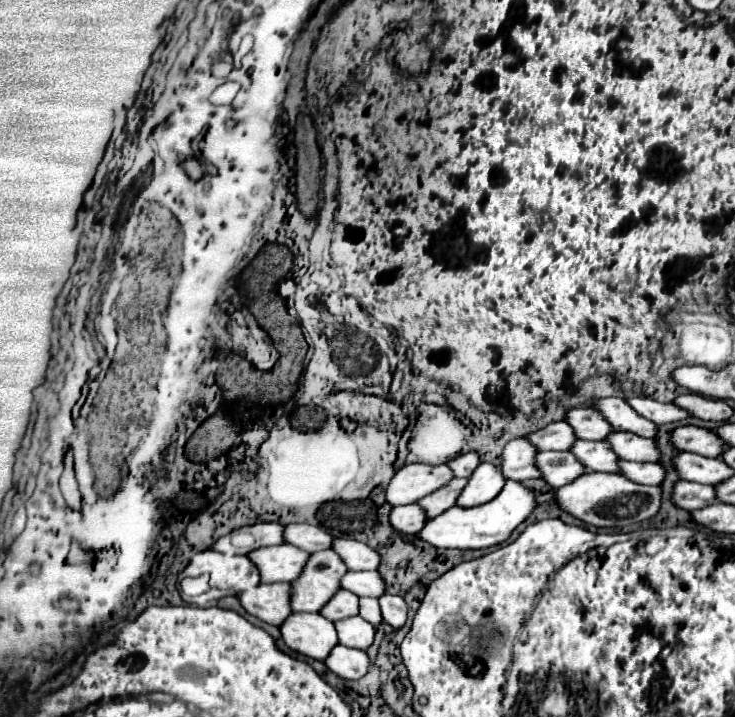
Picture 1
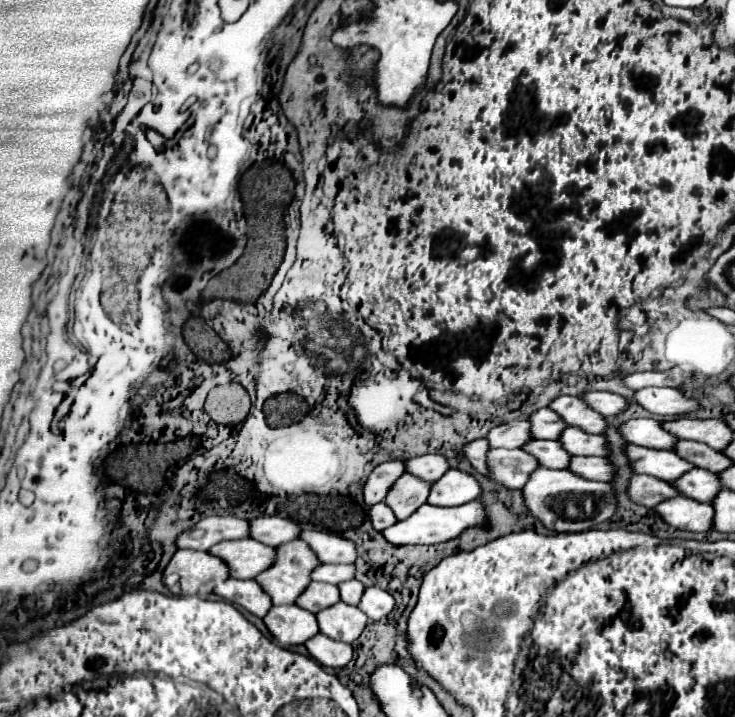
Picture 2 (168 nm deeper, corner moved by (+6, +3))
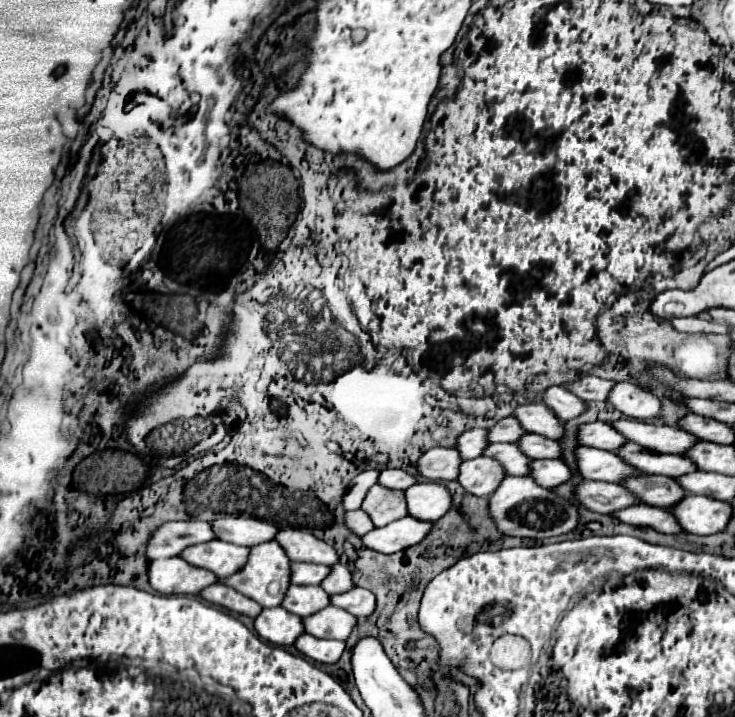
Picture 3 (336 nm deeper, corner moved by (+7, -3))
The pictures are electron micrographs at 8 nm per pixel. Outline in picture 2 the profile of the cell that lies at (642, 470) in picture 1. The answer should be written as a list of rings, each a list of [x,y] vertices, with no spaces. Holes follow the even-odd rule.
[[[571,456],[567,470],[581,478],[601,480],[601,482],[609,482],[615,472],[615,468],[605,458],[599,456]]]

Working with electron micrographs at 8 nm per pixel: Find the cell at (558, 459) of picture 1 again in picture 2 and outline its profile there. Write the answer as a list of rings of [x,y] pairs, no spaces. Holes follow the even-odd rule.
[[[493,448],[487,452],[487,478],[503,488],[517,490],[523,488],[527,482],[527,476],[537,468],[535,460],[527,456],[523,450],[505,450],[505,448]]]

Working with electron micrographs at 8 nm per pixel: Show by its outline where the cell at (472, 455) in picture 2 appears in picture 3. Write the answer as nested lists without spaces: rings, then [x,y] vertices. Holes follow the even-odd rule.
[[[432,448],[418,460],[418,470],[430,480],[456,480],[460,464],[456,448]]]

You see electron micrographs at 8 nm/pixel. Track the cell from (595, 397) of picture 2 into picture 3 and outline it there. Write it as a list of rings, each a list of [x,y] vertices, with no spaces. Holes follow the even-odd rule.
[[[552,386],[544,392],[544,404],[550,406],[558,418],[562,420],[572,420],[578,418],[588,410],[586,402],[580,400],[574,392],[562,388],[562,386]]]

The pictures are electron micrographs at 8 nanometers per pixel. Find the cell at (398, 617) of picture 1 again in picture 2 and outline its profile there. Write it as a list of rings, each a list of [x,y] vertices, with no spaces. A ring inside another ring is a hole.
[[[369,586],[369,588],[365,588],[357,606],[359,606],[359,610],[363,610],[369,616],[369,620],[381,620],[393,610],[395,598],[377,586]]]

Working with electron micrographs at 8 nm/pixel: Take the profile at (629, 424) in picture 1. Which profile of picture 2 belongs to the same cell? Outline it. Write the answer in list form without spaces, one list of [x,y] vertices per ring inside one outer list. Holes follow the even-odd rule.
[[[559,396],[549,404],[549,408],[567,426],[577,426],[589,434],[601,434],[607,428],[603,416],[599,416],[597,412],[591,412],[591,408],[587,408],[587,404],[581,404],[577,396]]]

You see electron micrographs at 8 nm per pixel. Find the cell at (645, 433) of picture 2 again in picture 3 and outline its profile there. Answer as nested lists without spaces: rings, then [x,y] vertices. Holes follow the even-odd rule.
[[[608,422],[584,424],[580,428],[578,442],[582,446],[592,446],[592,448],[612,450],[612,452],[616,452],[616,450],[620,450],[620,446],[628,444],[626,438],[622,438],[622,434],[618,434],[618,430],[614,430],[614,426],[610,426]]]

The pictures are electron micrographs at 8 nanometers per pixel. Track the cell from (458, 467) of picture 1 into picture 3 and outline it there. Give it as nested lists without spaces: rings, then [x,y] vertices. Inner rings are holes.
[[[388,468],[382,470],[378,482],[380,482],[382,486],[386,486],[386,488],[396,488],[396,490],[406,490],[406,488],[418,484],[416,476],[404,472],[404,470],[388,470]]]

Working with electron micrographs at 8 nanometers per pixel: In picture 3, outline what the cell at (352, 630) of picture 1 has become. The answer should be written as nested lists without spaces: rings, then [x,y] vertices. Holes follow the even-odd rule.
[[[326,606],[324,610],[320,610],[312,616],[306,616],[304,628],[308,634],[318,636],[318,638],[346,642],[348,636],[352,634],[356,622],[358,622],[358,618],[346,614],[346,610],[338,610],[336,606]]]

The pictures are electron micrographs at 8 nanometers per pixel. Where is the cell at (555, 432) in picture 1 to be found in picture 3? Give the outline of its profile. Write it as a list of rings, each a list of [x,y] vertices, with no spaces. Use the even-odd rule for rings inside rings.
[[[474,428],[474,430],[464,432],[464,434],[458,438],[456,448],[460,450],[460,456],[462,456],[464,460],[470,460],[470,458],[482,456],[482,450],[486,450],[488,444],[490,444],[490,442],[486,442],[486,428]]]

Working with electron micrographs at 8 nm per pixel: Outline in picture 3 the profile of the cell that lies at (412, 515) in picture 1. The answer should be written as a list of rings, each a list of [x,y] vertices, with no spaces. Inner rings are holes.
[[[354,510],[354,512],[346,512],[346,524],[358,534],[368,534],[370,530],[374,530],[374,524],[370,522],[370,516],[364,510]]]

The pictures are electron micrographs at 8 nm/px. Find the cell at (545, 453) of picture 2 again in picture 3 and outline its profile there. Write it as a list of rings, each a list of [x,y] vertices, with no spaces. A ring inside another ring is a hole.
[[[494,444],[488,446],[484,456],[492,456],[502,462],[508,476],[528,476],[530,474],[530,462],[532,458],[526,458],[522,450],[518,450],[516,444]]]

